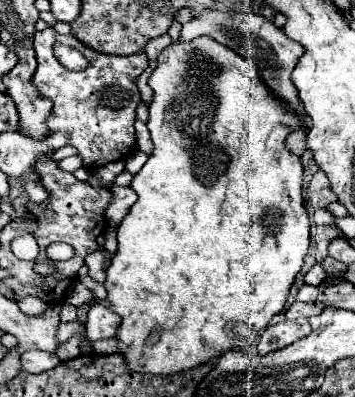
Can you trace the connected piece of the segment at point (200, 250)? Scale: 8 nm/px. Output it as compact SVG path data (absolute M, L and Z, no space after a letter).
M200 36L192 42L172 42L168 48L164 48L158 56L158 66L148 78L148 84L154 90L148 118L148 130L152 136L154 150L130 184L138 194L138 200L130 208L130 214L118 226L118 250L106 270L104 282L108 296L100 300L100 304L106 304L122 318L116 338L120 342L118 350L126 356L126 364L130 366L130 370L166 376L210 362L226 350L248 346L258 337L258 330L262 330L268 324L268 320L284 308L288 290L304 264L304 256L310 244L310 220L302 196L304 164L302 158L286 146L286 138L296 128L306 126L306 114L290 110L286 102L280 102L280 98L274 96L270 88L264 86L264 82L258 78L254 62L250 62L248 58L238 58L236 52L214 42L208 36Z

